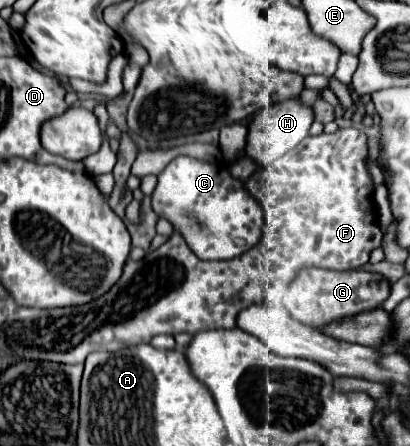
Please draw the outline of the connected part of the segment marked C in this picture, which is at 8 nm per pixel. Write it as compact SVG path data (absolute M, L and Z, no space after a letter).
M178 155L172 159L162 173L158 173L158 183L152 193L152 209L158 217L168 219L176 231L180 231L188 243L188 247L194 251L196 257L208 259L208 261L224 261L232 259L236 255L242 255L244 251L252 249L260 241L262 227L264 227L264 211L248 191L244 191L244 183L234 179L224 165L194 159L188 155Z

